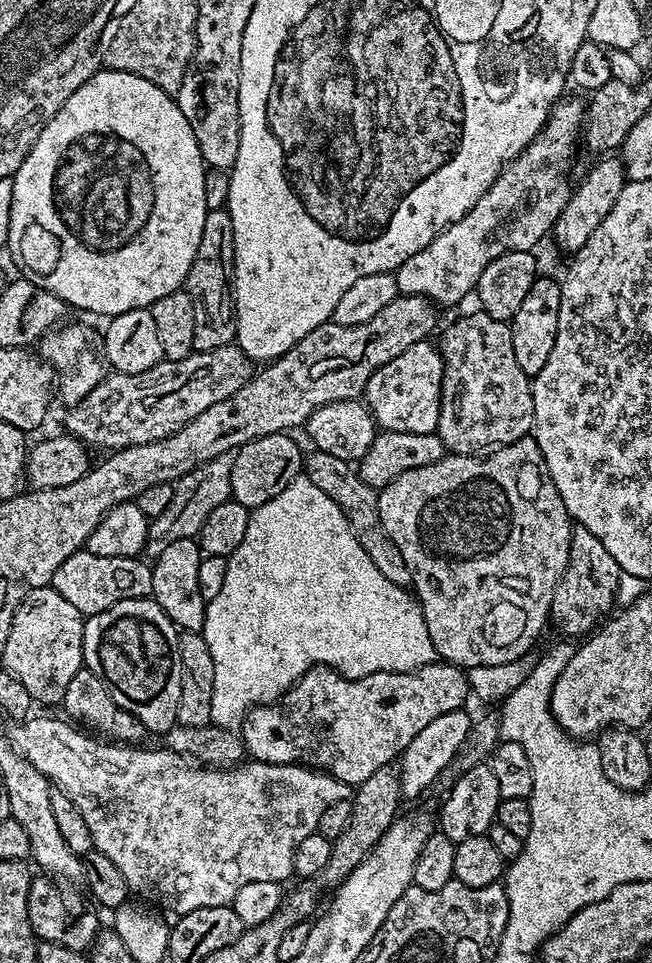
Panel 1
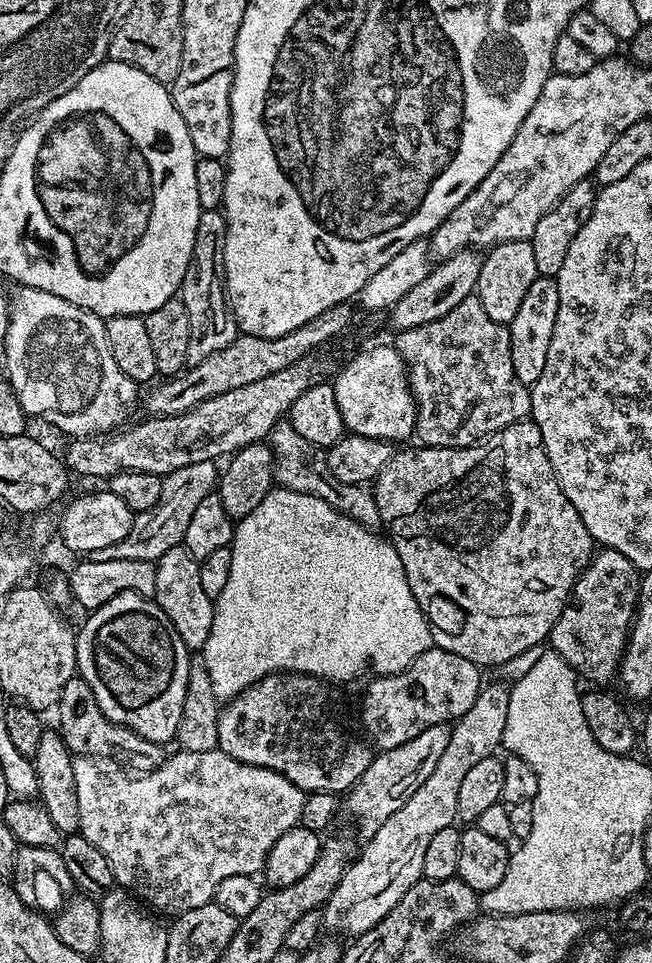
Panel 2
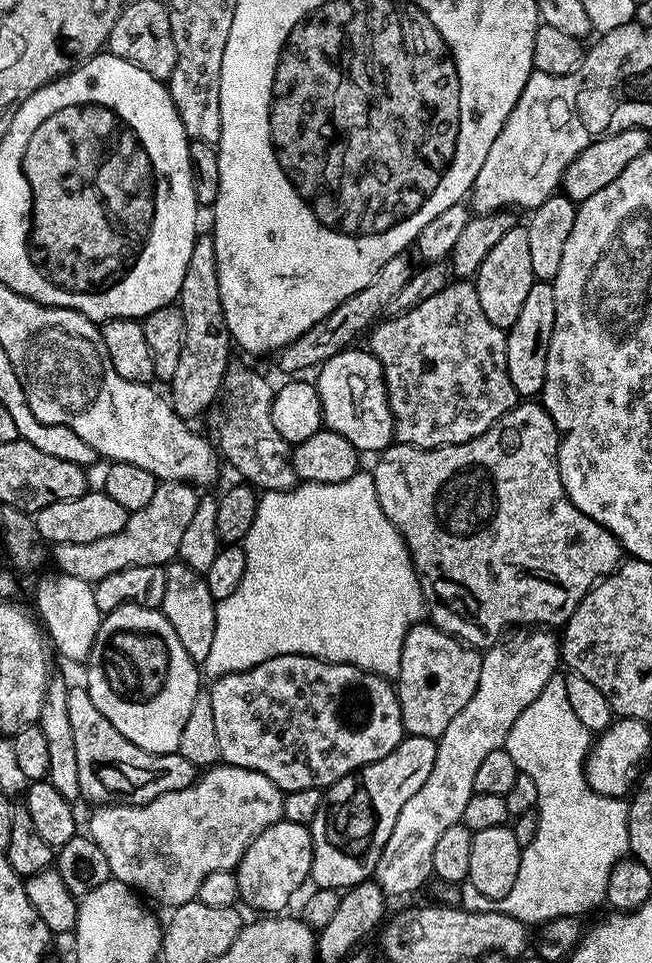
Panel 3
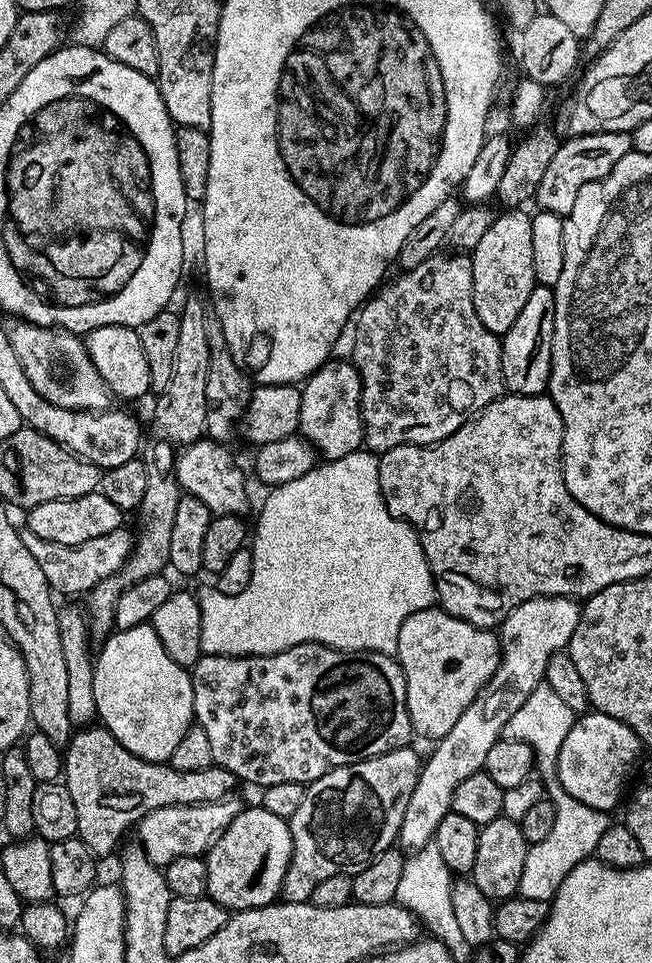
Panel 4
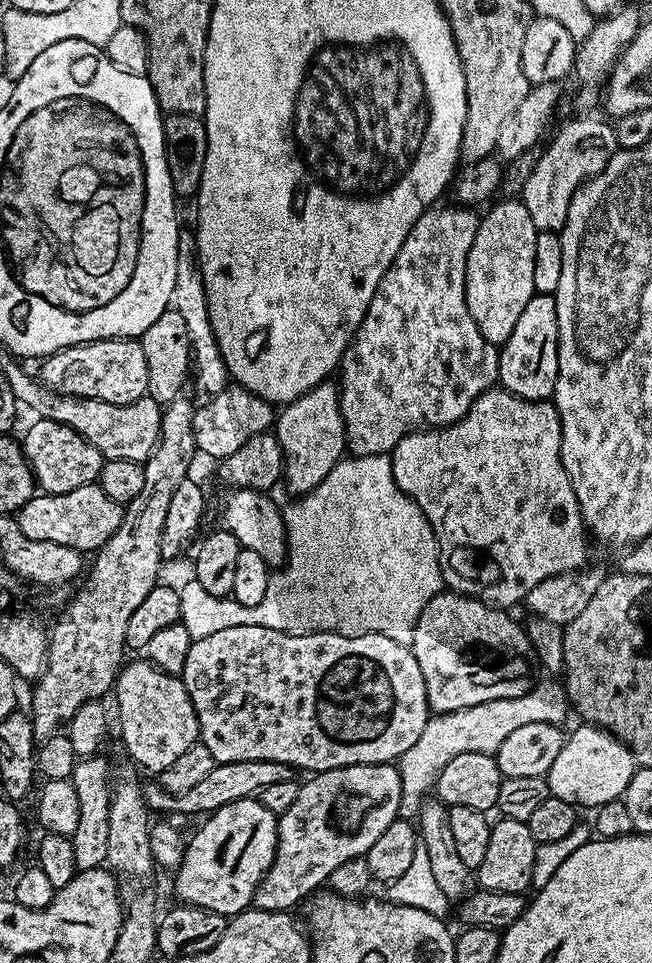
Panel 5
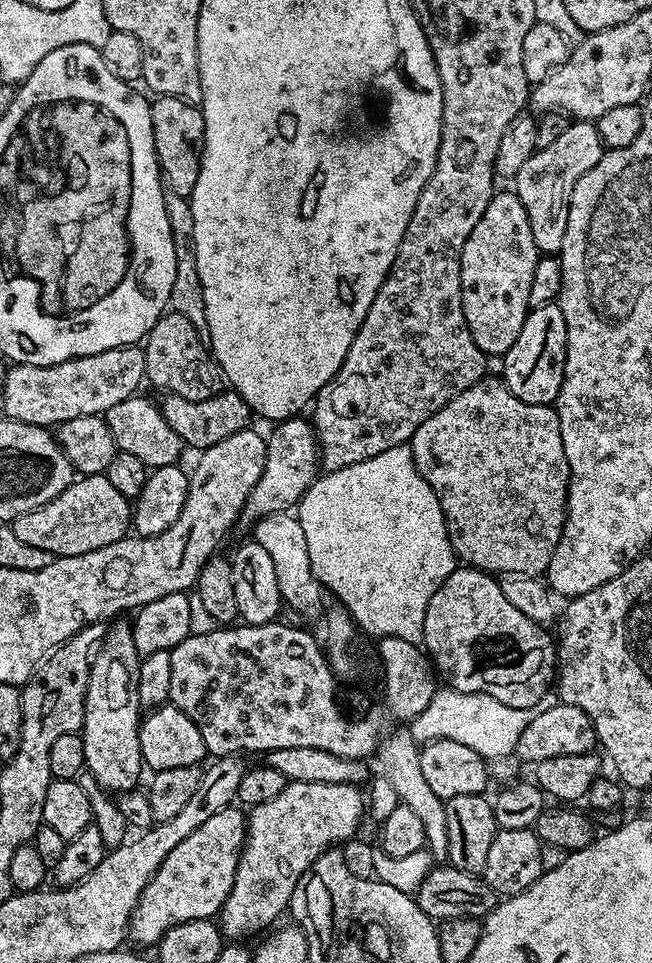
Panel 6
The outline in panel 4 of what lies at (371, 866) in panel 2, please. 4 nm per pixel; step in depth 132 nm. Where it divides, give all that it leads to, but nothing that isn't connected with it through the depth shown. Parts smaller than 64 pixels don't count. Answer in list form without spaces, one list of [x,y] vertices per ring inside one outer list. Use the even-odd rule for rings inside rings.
[[[535,596],[533,600],[519,604],[499,625],[498,670],[485,682],[474,702],[462,710],[462,718],[454,722],[450,734],[435,741],[433,748],[436,749],[423,761],[414,794],[410,794],[410,802],[402,818],[398,837],[401,849],[419,849],[434,840],[438,822],[442,822],[442,818],[452,811],[454,790],[458,790],[458,786],[466,782],[470,774],[483,769],[486,753],[490,751],[490,746],[494,746],[494,742],[502,739],[506,722],[510,722],[514,710],[518,710],[518,706],[522,706],[522,702],[526,702],[526,698],[530,698],[530,694],[534,694],[534,690],[542,683],[546,662],[550,662],[556,652],[567,649],[574,634],[574,626],[578,626],[580,610],[581,605],[572,598]]]

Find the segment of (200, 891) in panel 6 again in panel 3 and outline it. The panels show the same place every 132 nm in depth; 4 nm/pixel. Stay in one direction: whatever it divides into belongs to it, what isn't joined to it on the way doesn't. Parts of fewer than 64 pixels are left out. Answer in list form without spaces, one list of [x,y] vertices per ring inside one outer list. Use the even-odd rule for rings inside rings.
[[[281,819],[262,830],[248,843],[248,848],[234,869],[236,895],[260,914],[280,914],[292,895],[312,875],[312,833],[303,824]]]

